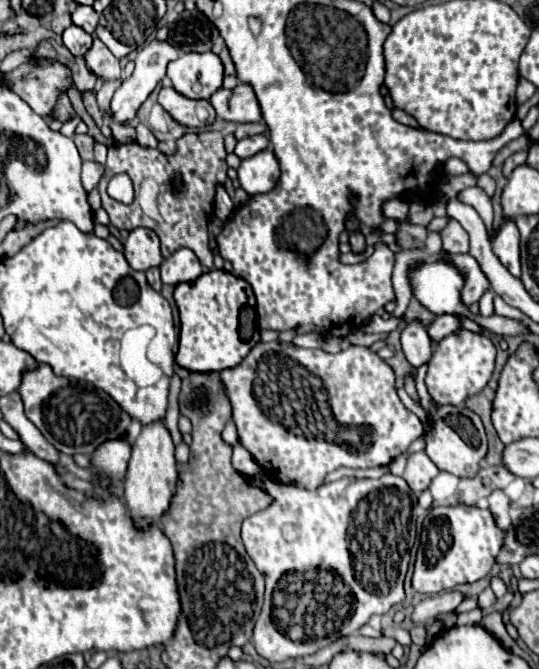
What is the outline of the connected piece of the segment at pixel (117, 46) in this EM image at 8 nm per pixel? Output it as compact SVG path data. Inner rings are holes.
M98 26L96 28L96 36L106 44L106 48L116 56L116 58L124 58L126 54L130 54L132 52L132 48L130 46L126 46L126 44L122 44L122 42L118 42L104 26Z

